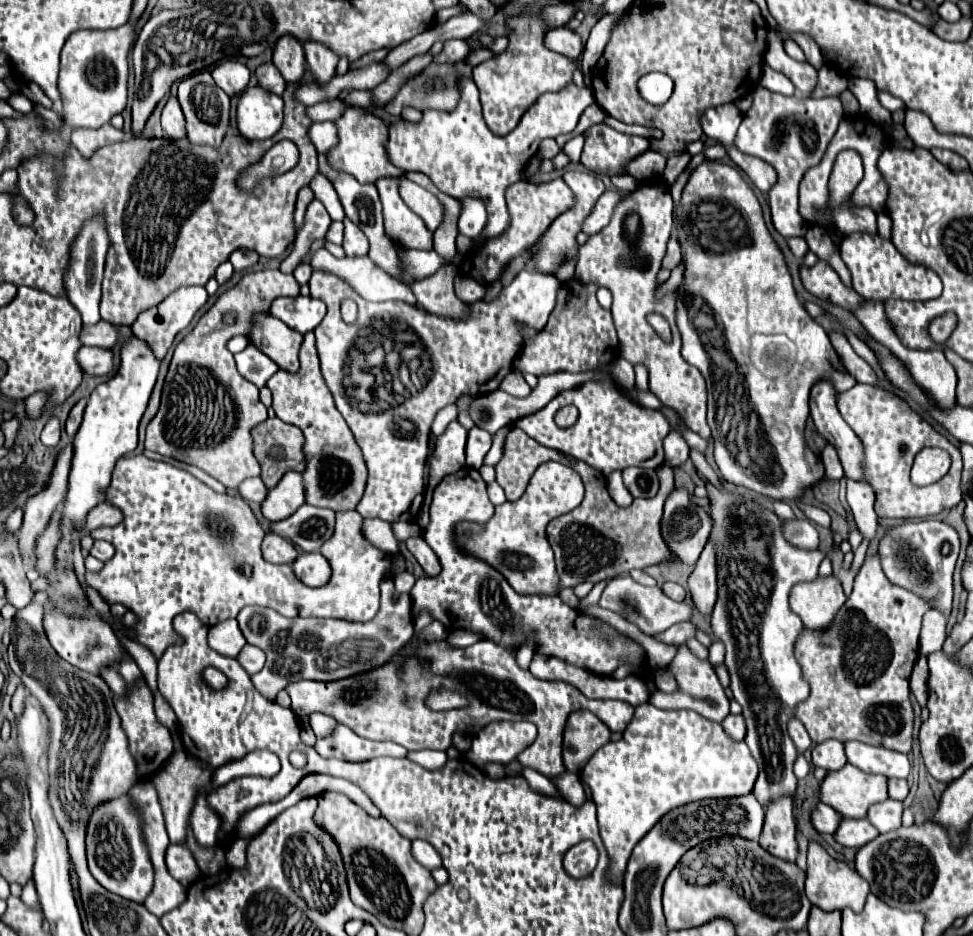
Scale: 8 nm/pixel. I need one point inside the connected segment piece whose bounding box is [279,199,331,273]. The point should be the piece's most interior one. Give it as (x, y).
(317, 220)

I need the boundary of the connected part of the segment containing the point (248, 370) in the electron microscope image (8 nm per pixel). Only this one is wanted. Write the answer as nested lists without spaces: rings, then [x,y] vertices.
[[[247,345],[241,353],[235,355],[235,363],[237,363],[237,369],[239,373],[255,383],[257,387],[265,387],[267,379],[279,369],[265,353],[261,353],[257,347],[253,345]]]

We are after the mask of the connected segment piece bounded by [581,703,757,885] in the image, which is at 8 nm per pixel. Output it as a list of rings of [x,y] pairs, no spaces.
[[[643,703],[635,707],[635,715],[623,731],[623,737],[615,743],[607,743],[587,761],[581,769],[581,779],[591,789],[591,799],[597,805],[599,833],[609,855],[605,877],[613,885],[623,885],[623,873],[635,843],[669,809],[709,797],[725,799],[751,793],[757,779],[757,761],[749,753],[749,747],[743,741],[733,741],[719,723],[701,717],[695,711],[663,711],[651,703]]]

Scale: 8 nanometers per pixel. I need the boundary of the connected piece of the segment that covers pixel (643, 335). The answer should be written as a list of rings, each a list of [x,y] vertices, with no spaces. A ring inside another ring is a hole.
[[[653,177],[635,191],[625,195],[613,217],[605,229],[591,235],[585,245],[579,247],[575,277],[583,283],[597,283],[599,287],[607,287],[613,293],[613,319],[619,335],[619,353],[631,365],[643,363],[649,373],[649,389],[659,397],[663,405],[677,409],[677,413],[685,413],[685,423],[691,431],[701,435],[703,439],[711,437],[709,425],[705,421],[707,413],[707,389],[705,379],[693,365],[689,365],[683,357],[679,357],[681,335],[675,325],[675,305],[677,293],[669,293],[663,299],[655,299],[657,273],[661,267],[661,259],[665,255],[665,245],[671,237],[673,229],[673,199],[669,185],[661,177]],[[647,313],[659,313],[671,325],[673,341],[663,343],[659,335],[645,321]]]

